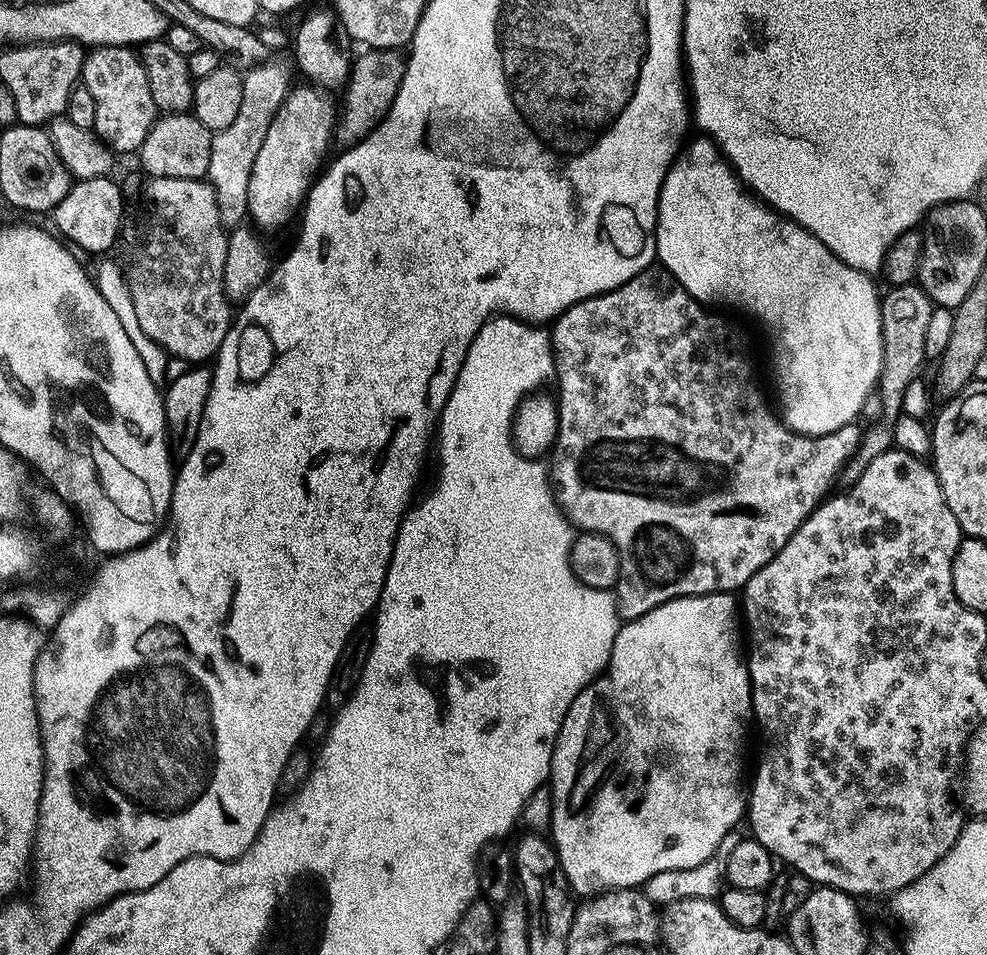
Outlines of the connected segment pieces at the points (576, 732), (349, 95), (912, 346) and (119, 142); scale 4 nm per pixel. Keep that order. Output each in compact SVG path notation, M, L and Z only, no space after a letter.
M712 592L708 596L683 596L650 610L637 620L621 623L606 671L595 683L587 684L578 698L574 698L560 727L556 749L552 751L550 787L553 814L550 843L561 861L576 860L574 892L577 897L591 898L617 888L643 886L648 879L662 871L696 867L715 854L722 838L746 816L746 780L745 777L744 780L740 777L744 772L744 760L740 755L744 752L744 739L748 736L748 724L750 728L752 719L752 683L748 677L746 656L742 651L742 636L738 631L738 600L733 593Z
M371 49L361 51L360 57L352 60L352 70L343 89L344 113L339 113L334 124L334 140L340 146L351 146L364 140L374 131L390 110L402 82L405 57L399 51Z
M914 282L904 284L902 287L891 287L888 292L881 297L880 301L883 360L879 382L876 387L880 400L882 400L883 415L881 419L865 429L865 432L861 435L859 448L844 465L842 478L848 484L856 482L874 458L878 458L879 454L889 451L893 447L892 430L896 418L902 413L902 397L910 382L919 377L919 370L922 364L926 362L926 329L935 305L925 294L923 288Z
M93 47L85 55L82 84L94 98L94 131L113 153L139 153L146 134L158 119L150 82L141 57L131 47Z

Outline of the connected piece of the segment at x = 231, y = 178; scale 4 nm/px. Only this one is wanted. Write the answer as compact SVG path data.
M265 62L256 65L255 68L247 69L242 76L242 102L238 106L238 115L226 130L215 133L210 146L210 166L206 177L211 184L214 194L218 198L218 210L224 223L225 229L231 230L237 224L245 223L248 216L250 194L250 174L254 170L254 158L258 158L258 149L266 138L266 130L270 130L270 122L274 122L274 114L282 106L282 102L288 97L290 83L288 84L288 68L284 64L272 64Z

